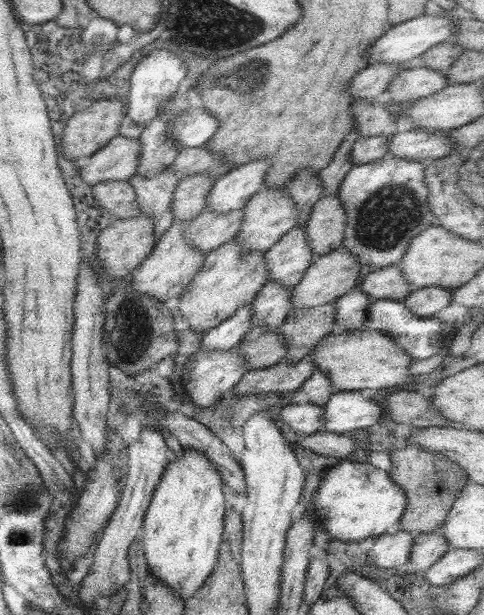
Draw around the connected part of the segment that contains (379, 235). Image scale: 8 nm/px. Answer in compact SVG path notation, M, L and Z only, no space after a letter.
M385 135L357 137L349 150L352 167L336 192L345 209L341 248L353 253L361 265L371 264L376 269L398 265L411 238L436 225L435 215L427 208L423 164L389 155L388 138Z

